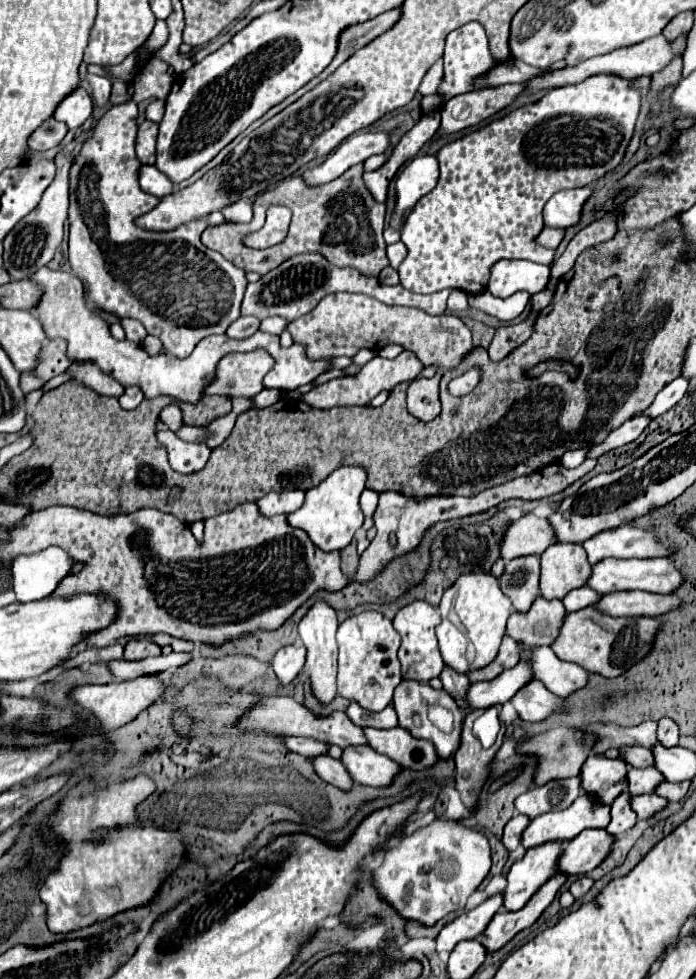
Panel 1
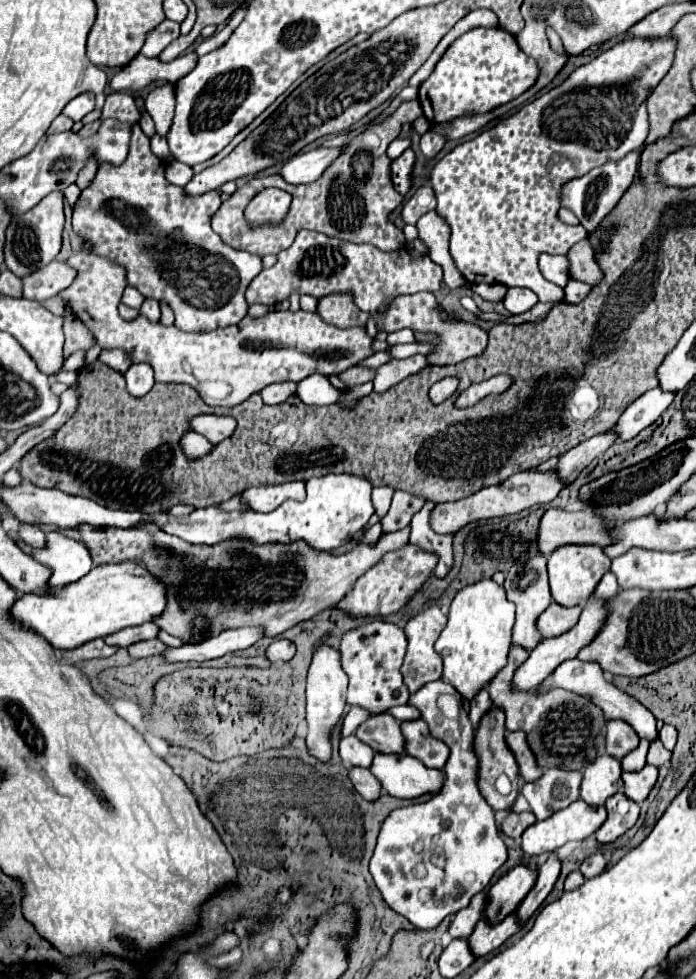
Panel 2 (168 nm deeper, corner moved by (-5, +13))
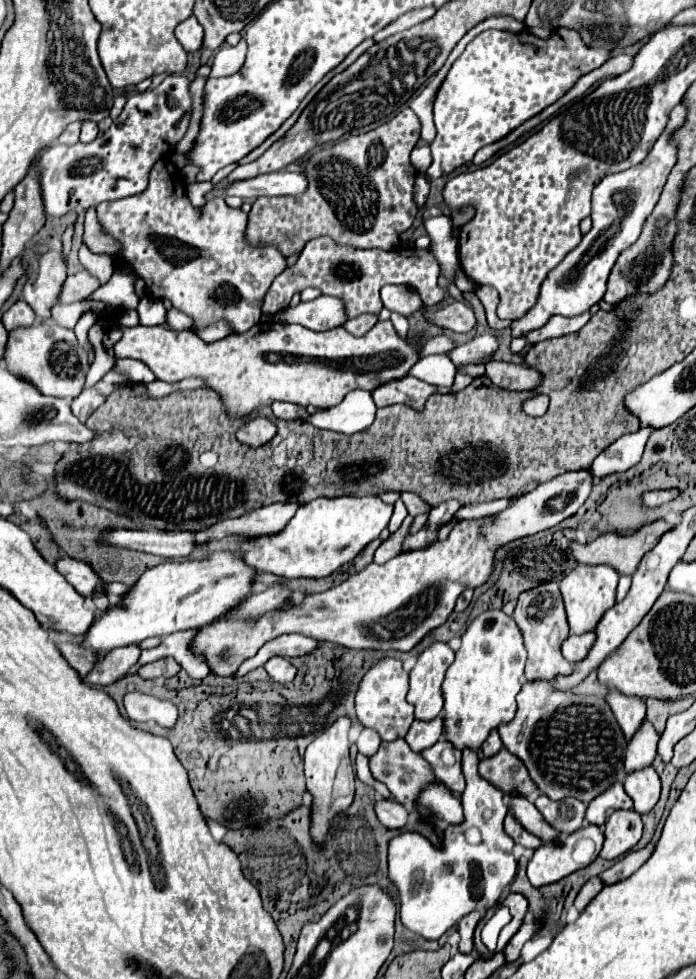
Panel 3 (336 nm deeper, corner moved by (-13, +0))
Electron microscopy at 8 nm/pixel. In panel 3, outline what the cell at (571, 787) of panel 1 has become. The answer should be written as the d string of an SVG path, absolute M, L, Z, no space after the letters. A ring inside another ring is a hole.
M540 794L534 806L540 810L544 820L558 830L560 834L574 832L584 822L586 804L578 798L564 798L564 800L550 800L546 794Z

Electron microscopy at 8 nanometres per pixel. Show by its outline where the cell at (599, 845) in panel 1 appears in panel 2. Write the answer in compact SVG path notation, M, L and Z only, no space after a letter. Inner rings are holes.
M552 853L544 865L538 867L538 877L534 887L530 889L530 893L524 897L524 901L518 905L518 923L526 925L528 919L534 915L534 911L544 903L544 899L548 897L548 893L552 891L556 879L560 875L560 861L556 859L556 855Z

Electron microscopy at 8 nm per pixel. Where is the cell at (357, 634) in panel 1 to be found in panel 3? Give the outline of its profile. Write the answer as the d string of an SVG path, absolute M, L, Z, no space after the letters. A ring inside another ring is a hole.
M398 658L376 660L358 684L356 718L362 722L362 726L376 730L382 736L382 740L396 740L406 736L414 720L414 708L412 704L406 702L406 692L408 692L408 672L404 670L402 662Z

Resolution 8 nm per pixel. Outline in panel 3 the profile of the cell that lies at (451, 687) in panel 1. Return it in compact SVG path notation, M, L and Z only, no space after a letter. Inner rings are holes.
M492 730L488 734L488 740L482 744L482 754L488 758L488 756L494 756L500 748L502 748L502 740L498 736L498 730Z

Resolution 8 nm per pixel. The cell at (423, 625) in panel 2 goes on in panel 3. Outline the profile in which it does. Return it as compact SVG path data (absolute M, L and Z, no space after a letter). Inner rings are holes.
M432 642L418 654L418 662L410 672L408 702L416 708L418 720L432 720L444 706L442 682L444 672L454 660L454 650L448 642Z

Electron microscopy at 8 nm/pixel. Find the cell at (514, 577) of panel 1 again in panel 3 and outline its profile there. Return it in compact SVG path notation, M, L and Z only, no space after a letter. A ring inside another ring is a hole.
M550 580L522 592L514 610L514 618L516 624L520 624L520 630L524 632L524 644L528 650L528 660L524 668L526 680L552 680L558 674L572 672L572 664L564 660L560 652L560 640L568 636L568 622L566 622L566 612L558 590L558 582Z

